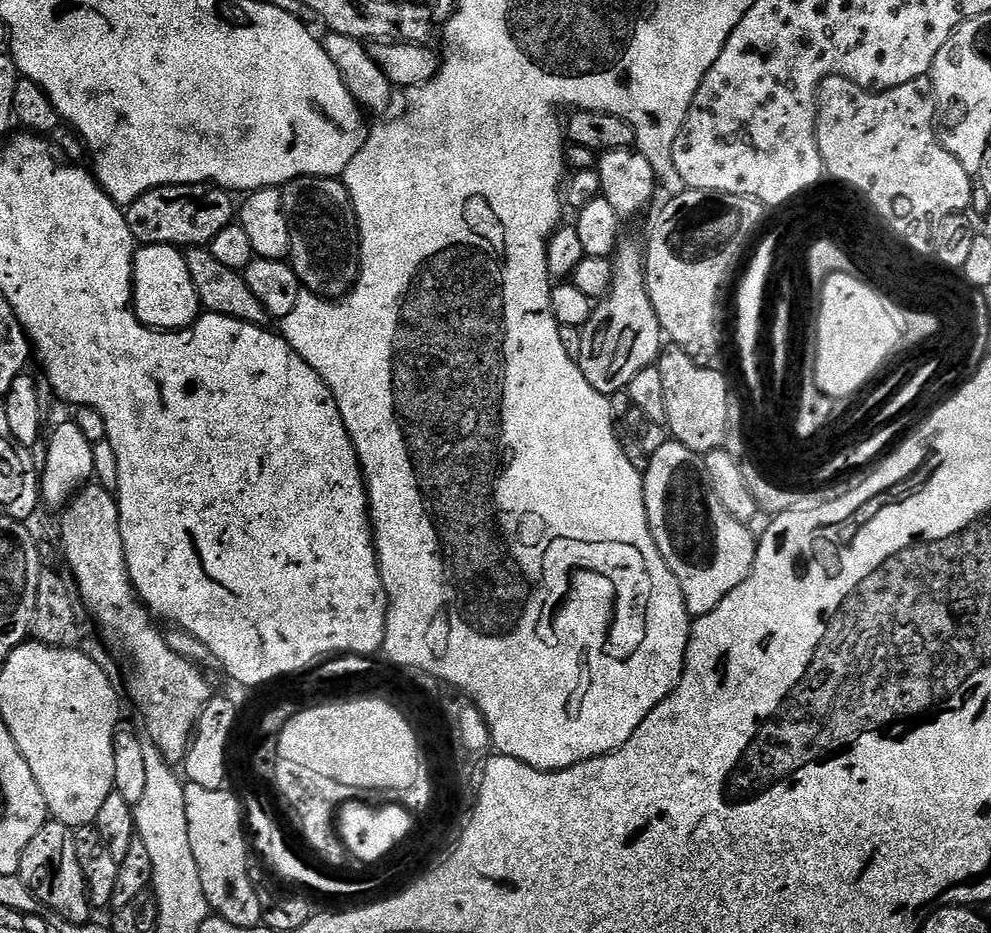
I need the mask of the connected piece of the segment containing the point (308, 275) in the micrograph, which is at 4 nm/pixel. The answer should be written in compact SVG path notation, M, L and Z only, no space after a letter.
M301 176L298 180L293 180L291 184L283 189L284 206L288 209L288 215L291 219L294 229L294 239L292 241L292 254L290 263L295 268L301 285L309 293L322 296L325 298L339 298L347 296L353 288L356 287L356 281L360 278L360 226L356 223L356 211L352 205L352 199L348 193L348 189L344 187L343 183L336 178L321 178L318 176Z

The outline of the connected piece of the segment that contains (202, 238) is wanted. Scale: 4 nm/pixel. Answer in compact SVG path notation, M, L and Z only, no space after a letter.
M171 184L150 190L130 206L128 223L141 245L208 246L238 212L233 193L207 184Z

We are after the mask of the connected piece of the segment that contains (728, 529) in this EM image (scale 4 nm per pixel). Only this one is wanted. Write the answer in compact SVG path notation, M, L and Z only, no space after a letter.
M669 442L662 446L662 450L651 453L648 472L643 473L644 501L648 511L648 525L652 531L654 542L658 550L664 555L664 561L678 578L684 591L684 601L688 607L688 614L699 618L710 614L730 594L730 590L738 590L742 582L752 572L756 561L757 537L752 537L752 532L745 521L734 518L726 506L722 506L718 494L714 494L714 486L708 481L704 471L704 461L701 453L690 450L685 444Z

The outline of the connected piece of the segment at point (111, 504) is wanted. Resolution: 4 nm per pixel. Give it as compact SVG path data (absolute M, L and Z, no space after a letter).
M99 482L89 483L80 489L78 495L63 509L60 520L60 540L64 543L64 556L72 567L70 573L78 596L92 611L96 624L104 628L104 636L116 648L121 648L132 659L132 673L128 676L128 688L148 723L148 732L154 743L160 747L159 754L172 762L180 762L187 757L194 739L196 725L204 709L212 703L214 693L212 684L204 677L205 669L179 656L167 645L165 633L156 629L157 621L150 615L149 609L142 603L128 571L128 561L124 551L124 533L120 523L120 506L115 495Z

